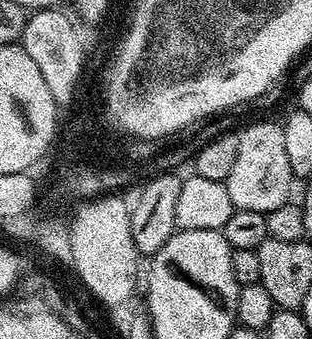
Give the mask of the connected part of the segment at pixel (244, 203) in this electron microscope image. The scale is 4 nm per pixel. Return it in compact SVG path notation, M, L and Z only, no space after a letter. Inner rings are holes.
M281 122L254 123L238 135L240 146L232 173L224 181L232 205L240 211L268 212L280 209L291 198L290 186L296 183L292 165L288 165L288 153L284 149L284 133Z

